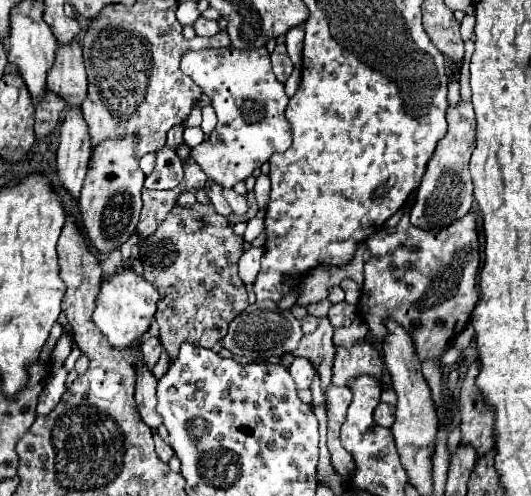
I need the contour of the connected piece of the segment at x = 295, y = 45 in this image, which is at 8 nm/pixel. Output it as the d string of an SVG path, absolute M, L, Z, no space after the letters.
M296 26L286 34L286 46L288 46L288 54L294 62L294 68L302 66L302 40L304 40L304 28Z

